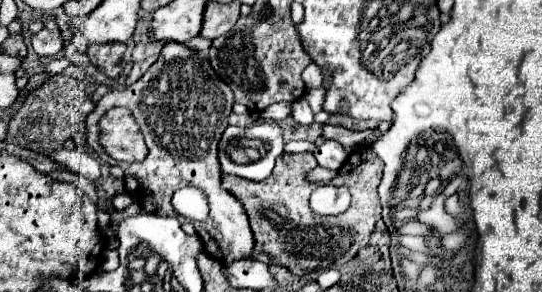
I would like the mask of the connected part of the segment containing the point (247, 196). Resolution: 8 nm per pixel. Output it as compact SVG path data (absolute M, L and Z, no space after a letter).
M369 148L352 153L330 183L346 185L352 194L352 204L346 212L338 216L318 216L308 206L312 194L312 184L306 182L306 172L316 168L316 158L312 152L282 154L278 156L276 168L270 178L262 182L252 182L238 176L222 176L222 188L240 200L250 220L254 234L252 258L264 264L280 264L288 268L294 276L300 272L326 270L330 266L344 264L352 260L360 248L364 248L374 232L374 224L382 218L382 206L378 198L378 184L382 180L382 160Z

